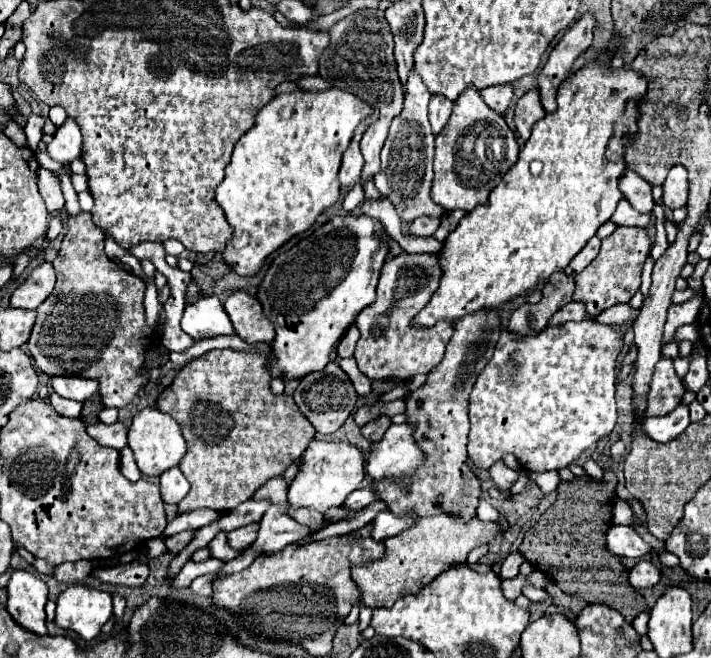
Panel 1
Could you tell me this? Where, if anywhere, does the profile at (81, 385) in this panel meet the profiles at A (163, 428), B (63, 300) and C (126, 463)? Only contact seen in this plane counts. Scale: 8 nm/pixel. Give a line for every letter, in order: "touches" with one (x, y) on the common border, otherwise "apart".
A: apart
B: touches (81, 377)
C: apart

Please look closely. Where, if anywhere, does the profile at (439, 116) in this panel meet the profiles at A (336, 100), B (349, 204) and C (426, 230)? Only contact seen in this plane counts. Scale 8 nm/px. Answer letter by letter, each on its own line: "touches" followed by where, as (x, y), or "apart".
A: apart
B: apart
C: apart

